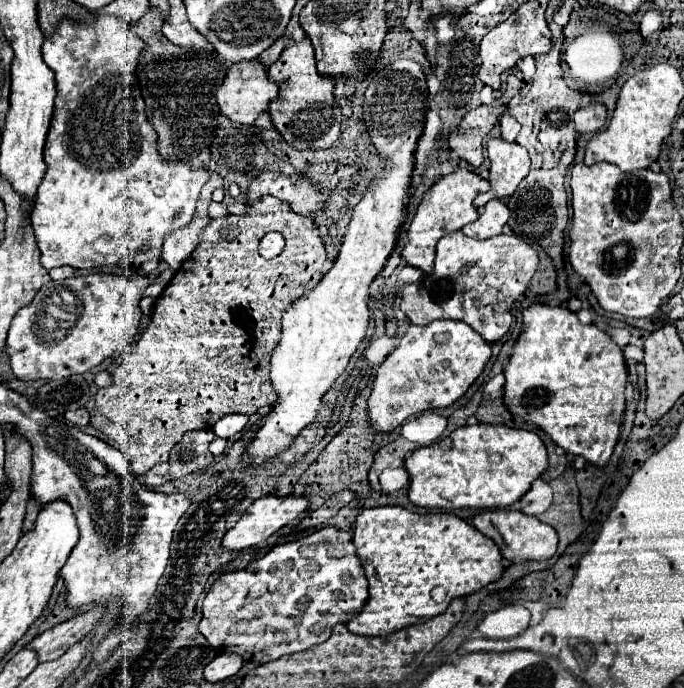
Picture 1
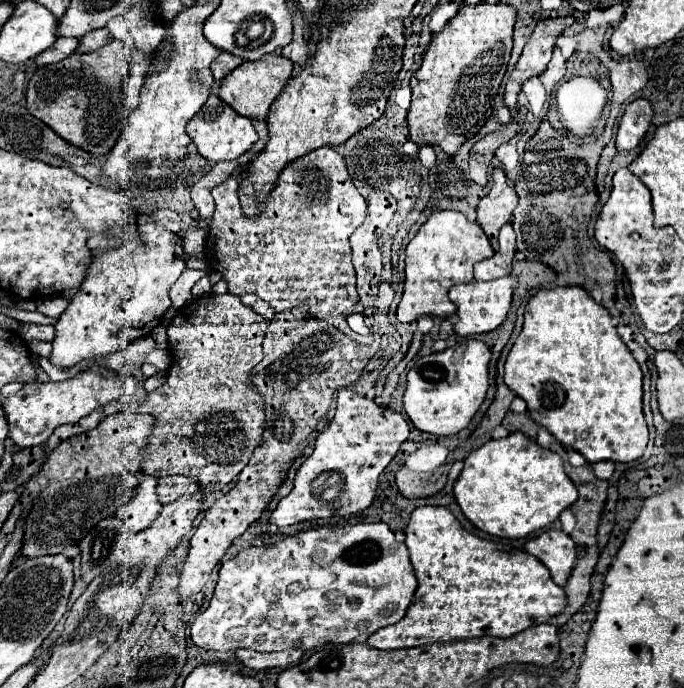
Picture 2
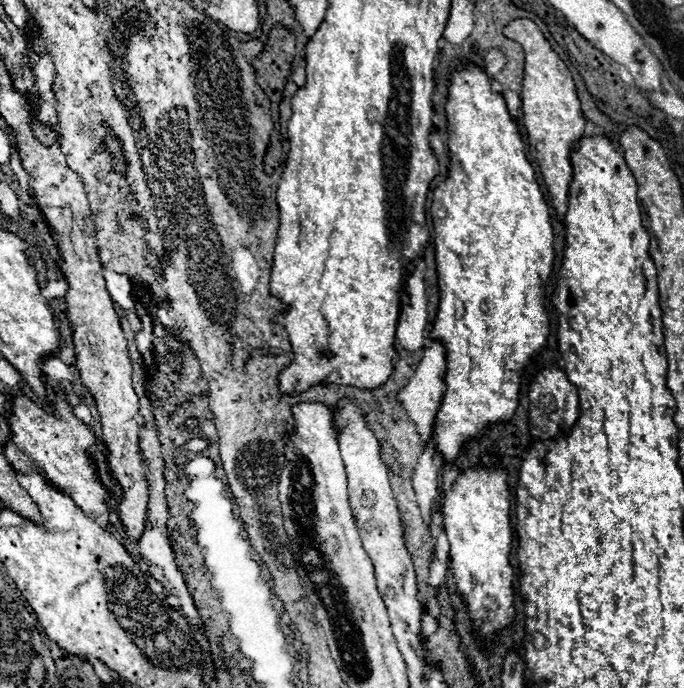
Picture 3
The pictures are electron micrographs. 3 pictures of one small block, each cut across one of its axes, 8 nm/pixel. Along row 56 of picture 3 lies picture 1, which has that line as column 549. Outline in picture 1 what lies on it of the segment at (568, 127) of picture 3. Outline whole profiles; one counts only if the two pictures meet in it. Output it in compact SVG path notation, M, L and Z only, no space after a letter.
M488 510L470 520L482 534L492 538L500 548L502 556L508 562L524 562L524 560L550 560L558 548L558 534L552 526L540 522L534 516L522 514L518 510Z

